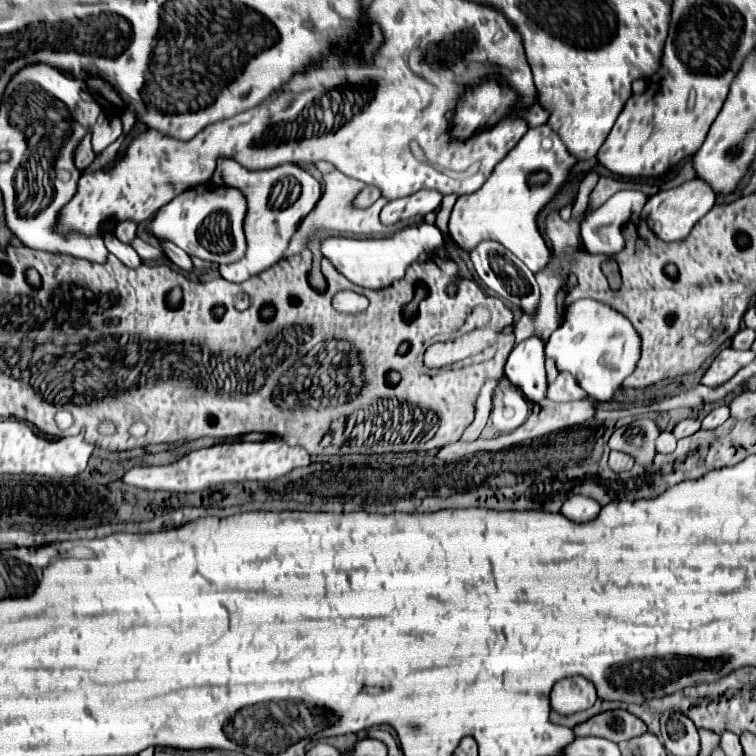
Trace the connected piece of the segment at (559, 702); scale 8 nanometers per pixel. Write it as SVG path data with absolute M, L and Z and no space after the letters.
M583 677L561 679L551 689L551 709L559 715L573 715L585 711L593 707L595 701L597 693L593 689L593 683L589 683Z

